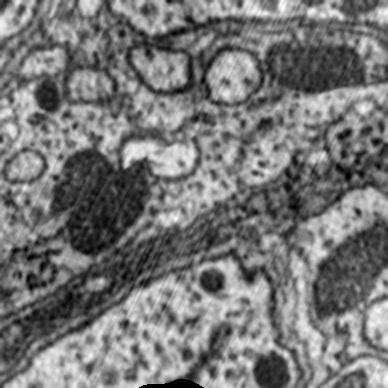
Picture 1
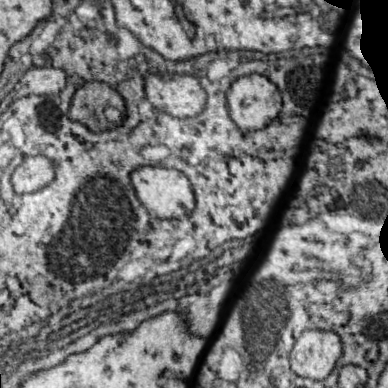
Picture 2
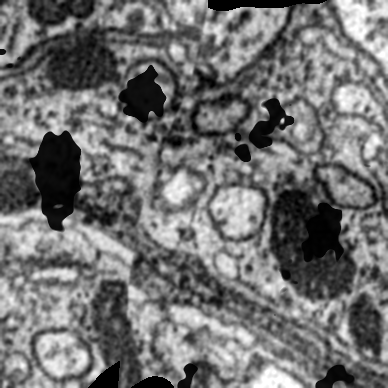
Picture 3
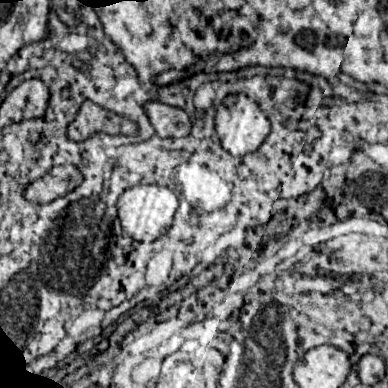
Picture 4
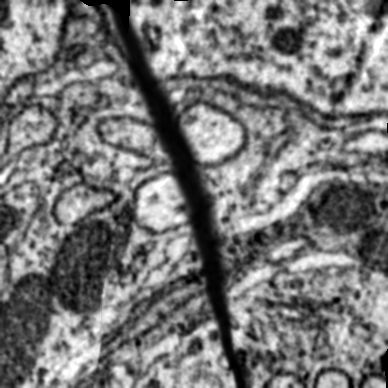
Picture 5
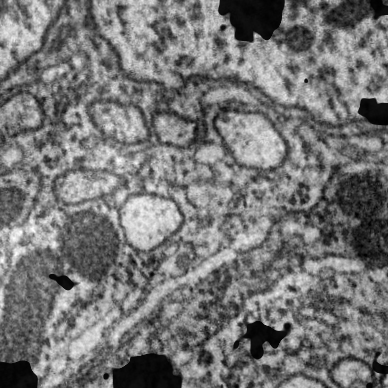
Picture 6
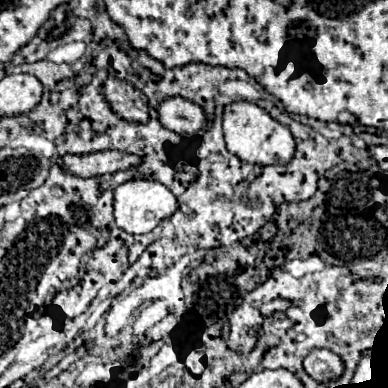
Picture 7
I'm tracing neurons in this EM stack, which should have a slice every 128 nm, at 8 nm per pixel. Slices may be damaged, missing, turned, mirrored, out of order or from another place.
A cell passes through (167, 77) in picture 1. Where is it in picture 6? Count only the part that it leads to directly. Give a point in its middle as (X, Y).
(171, 128)

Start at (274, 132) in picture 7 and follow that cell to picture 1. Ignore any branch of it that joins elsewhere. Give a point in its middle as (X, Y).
(235, 76)

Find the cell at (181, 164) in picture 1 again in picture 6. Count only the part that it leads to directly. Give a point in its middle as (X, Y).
(148, 220)

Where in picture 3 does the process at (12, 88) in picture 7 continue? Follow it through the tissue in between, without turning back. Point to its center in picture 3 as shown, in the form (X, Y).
(352, 98)

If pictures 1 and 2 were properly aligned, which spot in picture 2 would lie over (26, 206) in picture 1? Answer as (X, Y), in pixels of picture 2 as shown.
(26, 215)

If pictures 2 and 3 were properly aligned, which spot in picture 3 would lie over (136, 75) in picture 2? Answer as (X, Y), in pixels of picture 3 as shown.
(265, 86)

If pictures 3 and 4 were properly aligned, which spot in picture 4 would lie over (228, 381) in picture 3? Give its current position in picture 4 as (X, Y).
(153, 376)

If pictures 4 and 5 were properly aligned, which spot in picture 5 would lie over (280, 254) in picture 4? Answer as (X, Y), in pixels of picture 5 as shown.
(240, 277)

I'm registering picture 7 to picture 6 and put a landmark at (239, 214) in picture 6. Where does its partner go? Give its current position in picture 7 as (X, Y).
(231, 199)

